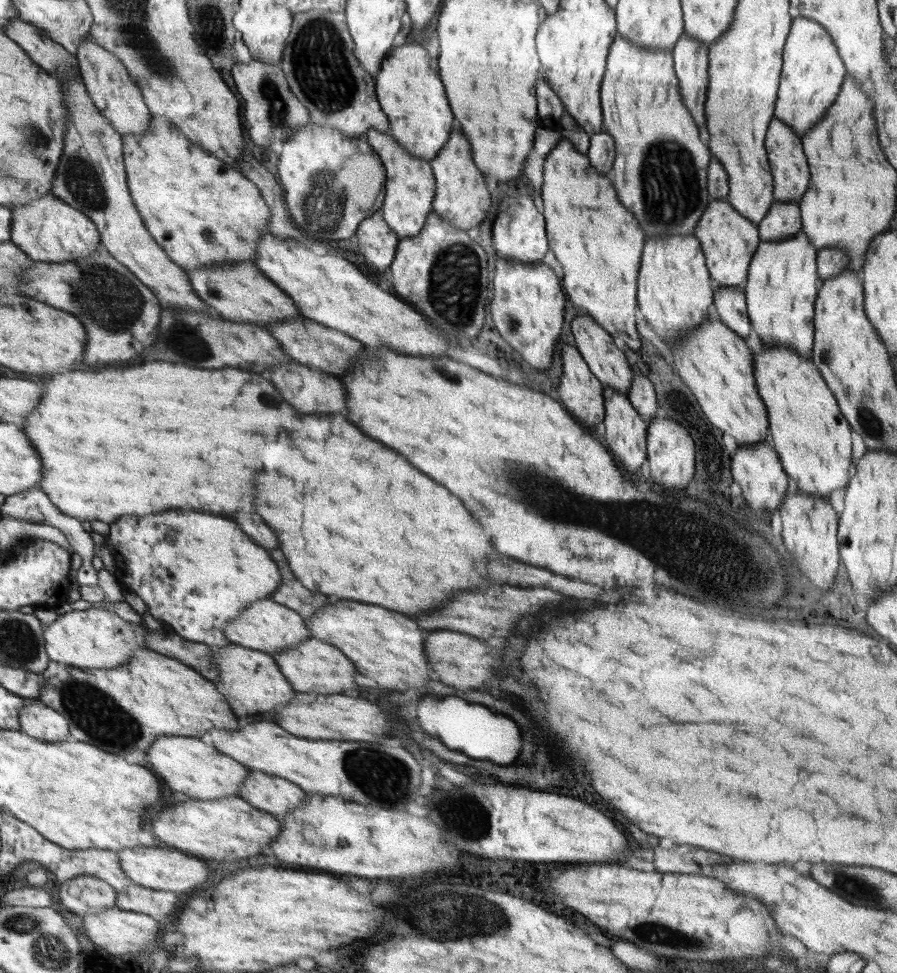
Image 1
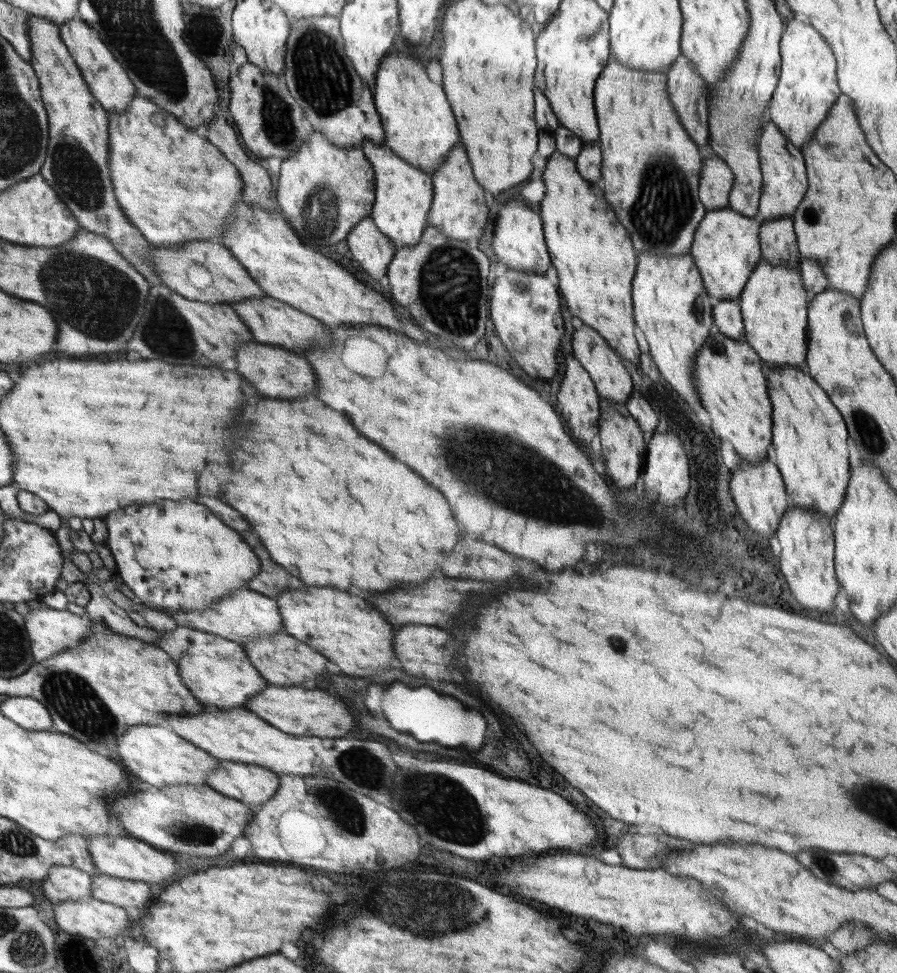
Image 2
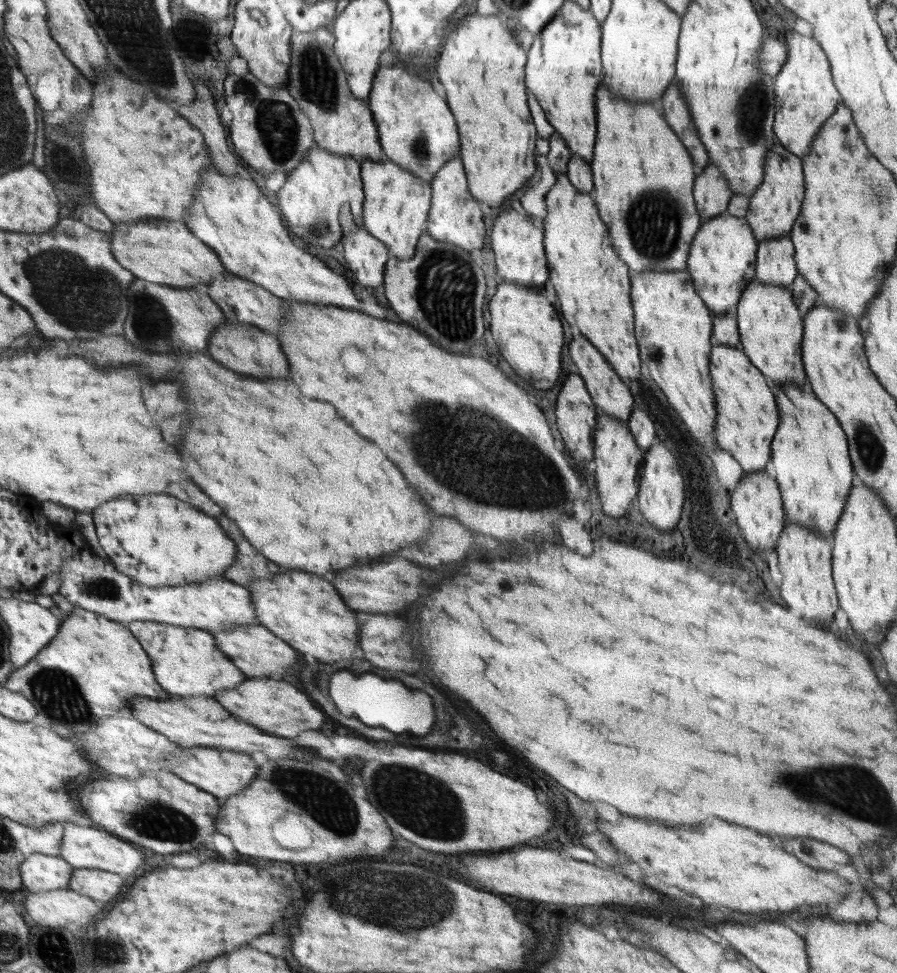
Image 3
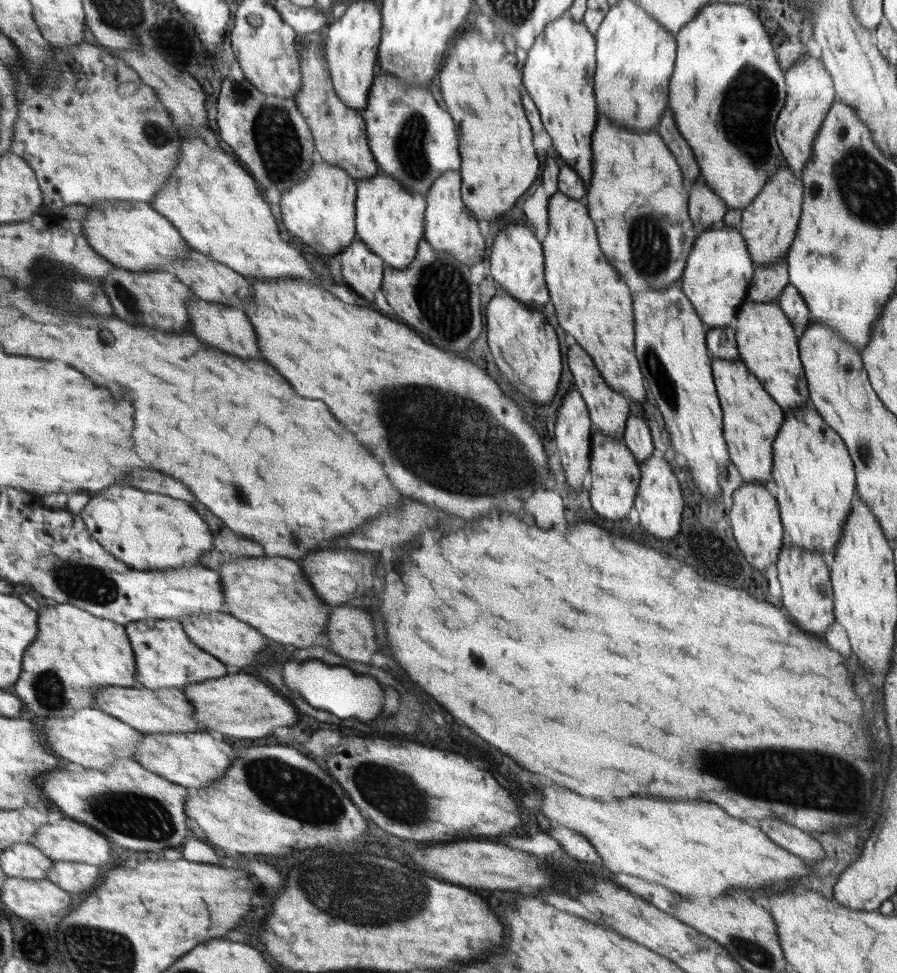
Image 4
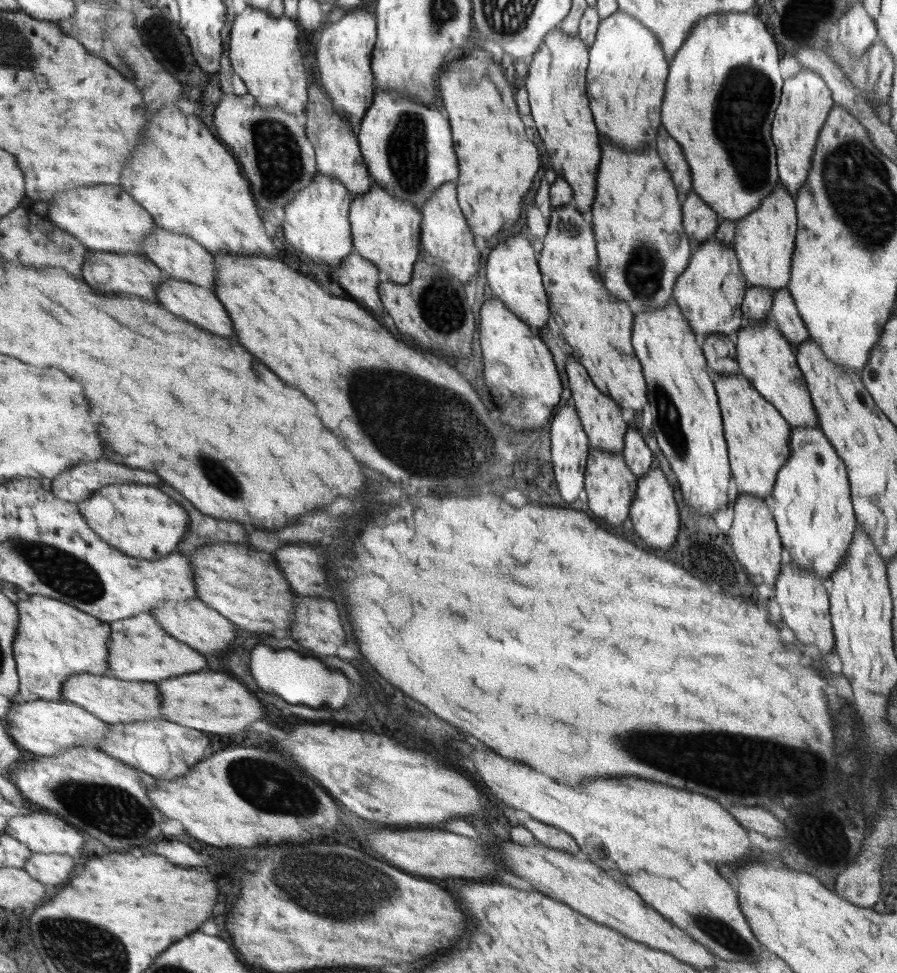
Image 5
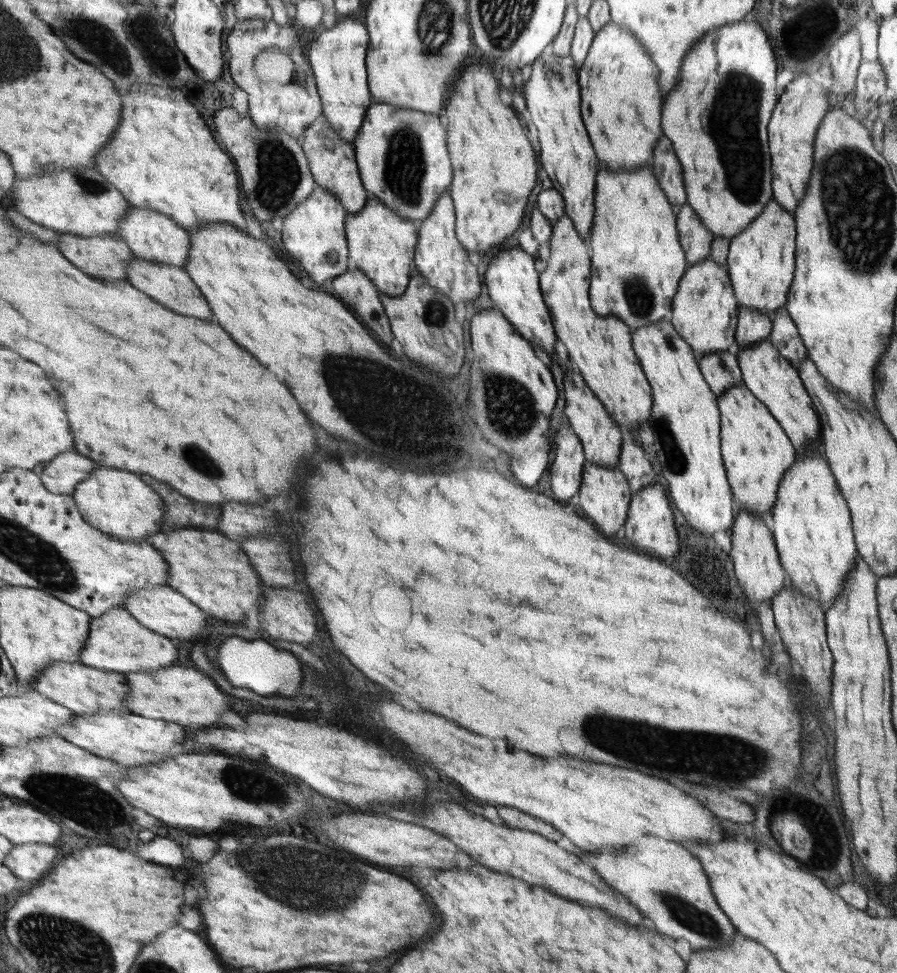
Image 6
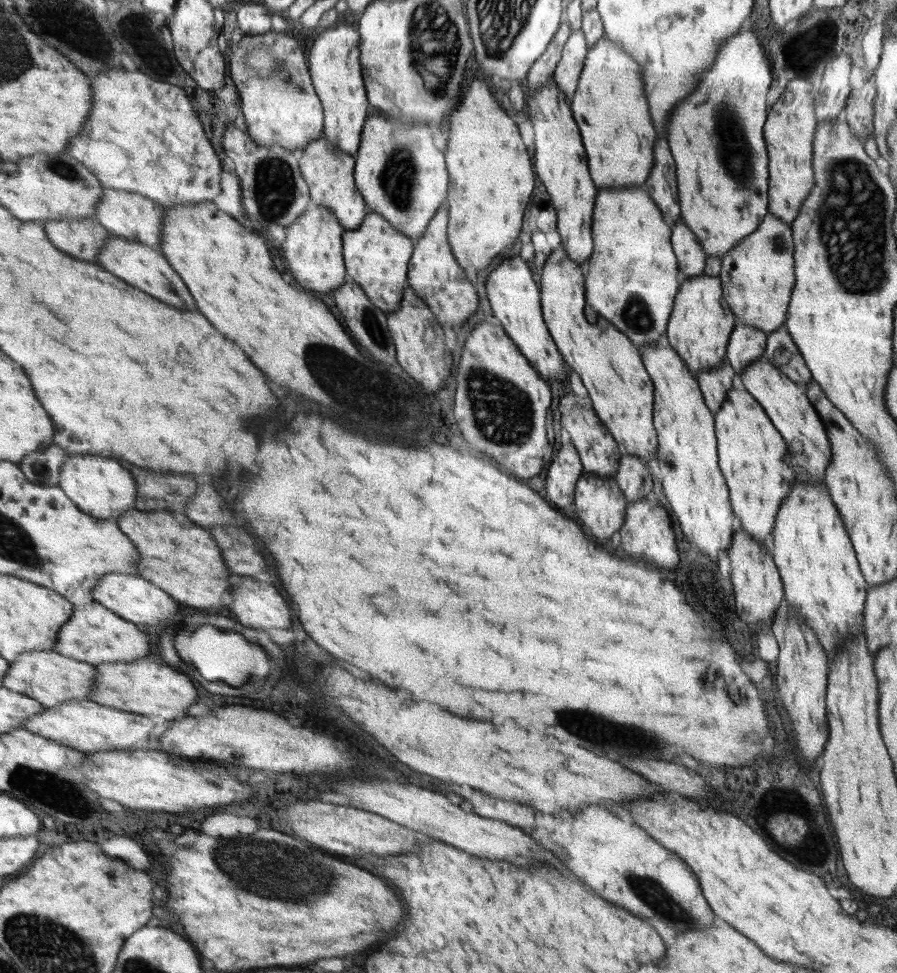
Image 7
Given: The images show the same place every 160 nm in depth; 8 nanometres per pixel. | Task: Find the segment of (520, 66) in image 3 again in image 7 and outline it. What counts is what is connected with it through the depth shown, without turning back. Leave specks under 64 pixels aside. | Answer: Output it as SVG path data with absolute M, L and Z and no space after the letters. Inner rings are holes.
M472 80L468 90L464 92L462 102L450 114L450 140L446 146L446 166L450 172L448 185L448 208L456 210L449 212L447 235L452 252L463 268L482 270L498 256L499 252L512 246L524 218L524 210L528 208L530 196L534 192L534 172L526 146L520 138L516 122L501 108L501 103L495 99L494 88L488 88L484 80Z

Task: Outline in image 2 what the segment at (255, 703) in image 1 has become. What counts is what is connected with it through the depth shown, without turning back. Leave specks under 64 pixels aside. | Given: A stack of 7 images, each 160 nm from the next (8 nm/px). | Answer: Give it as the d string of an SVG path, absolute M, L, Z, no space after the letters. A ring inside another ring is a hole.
M176 626L174 631L158 632L158 634L160 634L160 639L157 640L156 646L165 650L179 664L179 673L183 678L183 683L205 707L244 709L247 700L262 692L269 684L255 667L254 662L250 660L241 643L232 642L230 639L221 638L220 635L209 634L185 626Z

